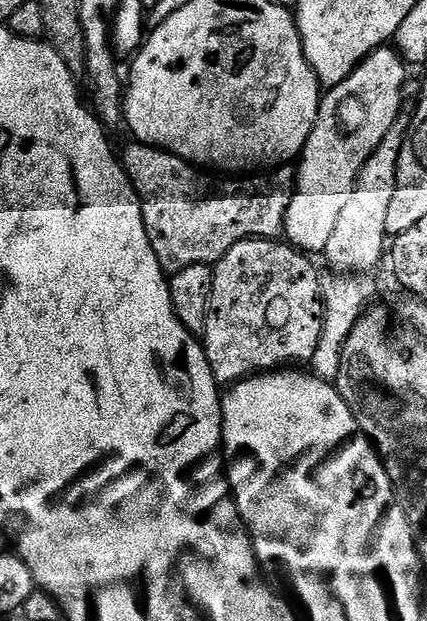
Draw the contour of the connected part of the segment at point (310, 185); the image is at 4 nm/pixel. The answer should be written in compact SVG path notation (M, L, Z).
M389 45L378 47L343 82L324 92L315 129L311 129L311 137L301 150L299 162L295 167L295 186L285 218L284 238L298 251L321 253L324 252L327 241L331 241L335 234L335 224L339 222L343 208L351 198L351 189L355 189L363 165L379 147L383 137L398 124L397 117L401 113L401 90L405 87L405 69L407 63L398 50Z

